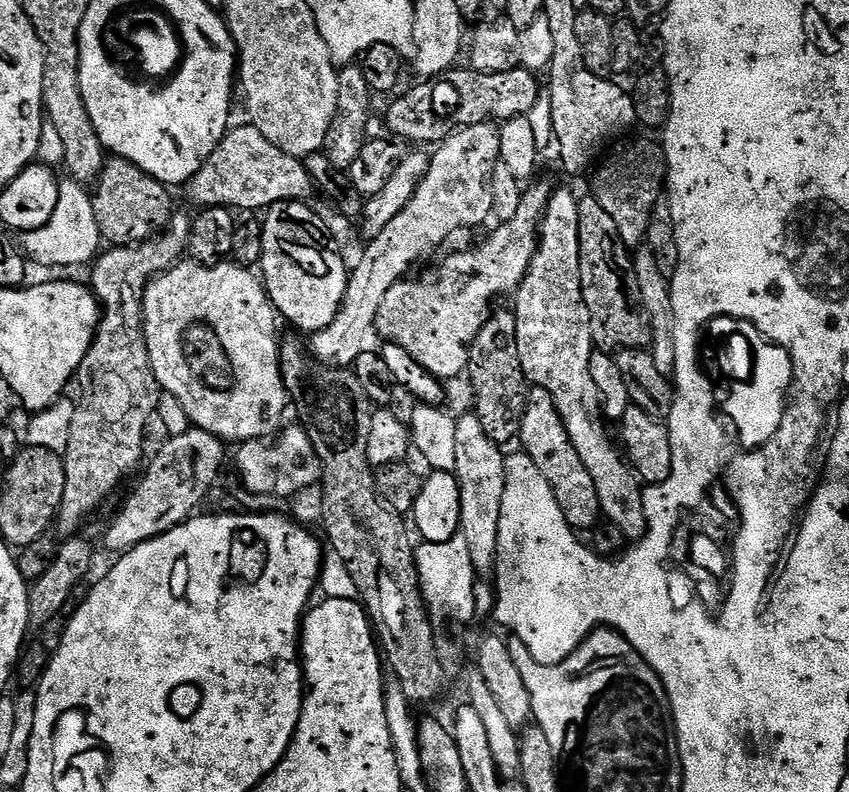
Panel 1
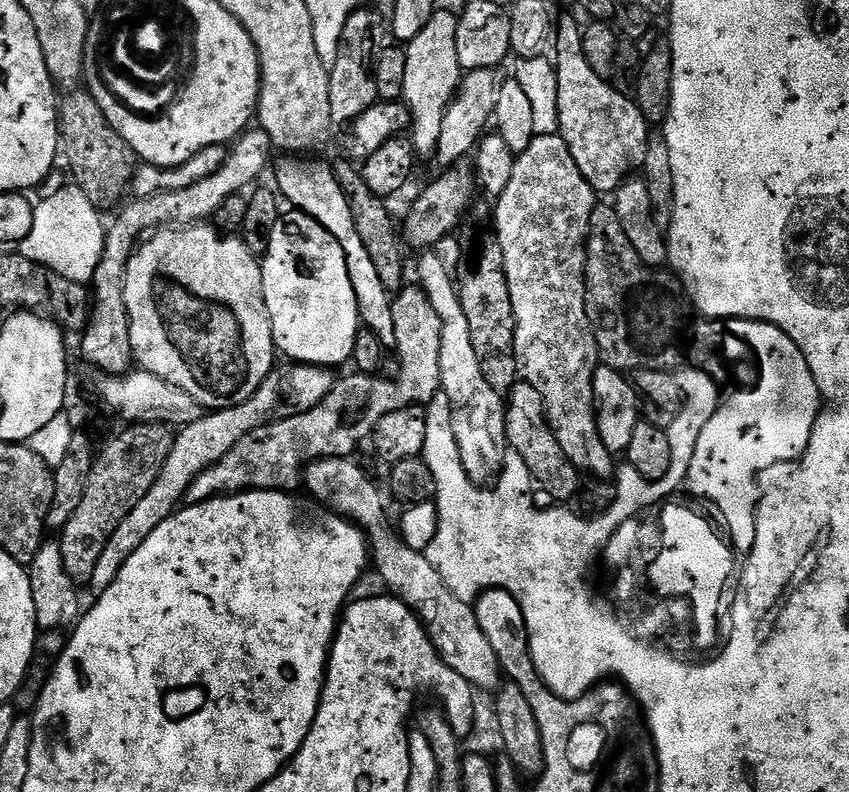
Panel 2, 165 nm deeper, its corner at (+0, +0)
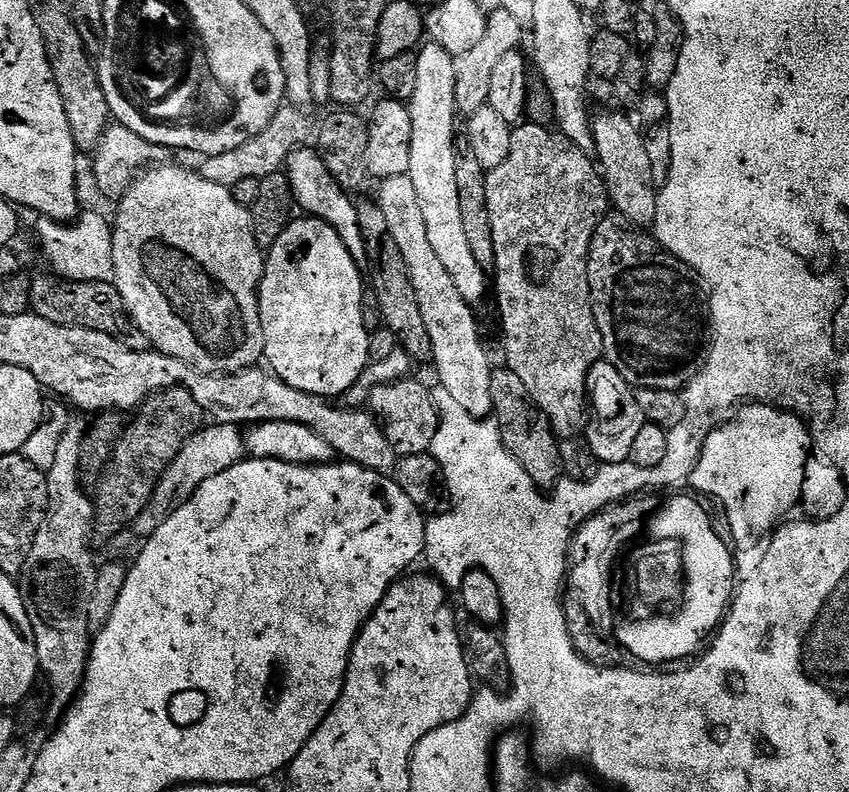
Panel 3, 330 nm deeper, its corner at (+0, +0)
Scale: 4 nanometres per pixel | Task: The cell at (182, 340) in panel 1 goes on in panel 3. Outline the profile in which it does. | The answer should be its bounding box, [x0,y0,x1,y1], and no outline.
[111,166,265,376]

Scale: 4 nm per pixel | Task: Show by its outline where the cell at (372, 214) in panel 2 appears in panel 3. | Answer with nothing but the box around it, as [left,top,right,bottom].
[355,199,432,361]

